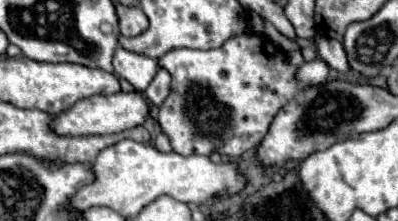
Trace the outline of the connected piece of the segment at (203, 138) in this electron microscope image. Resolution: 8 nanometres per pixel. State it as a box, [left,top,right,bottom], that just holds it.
[159,35,299,157]

